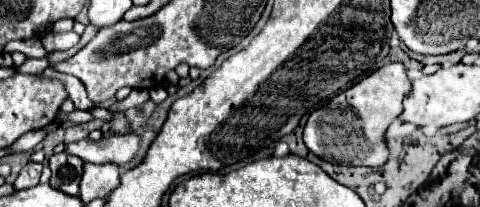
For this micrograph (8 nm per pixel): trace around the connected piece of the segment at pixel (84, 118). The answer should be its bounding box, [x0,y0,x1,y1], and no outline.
[59,110,93,122]

